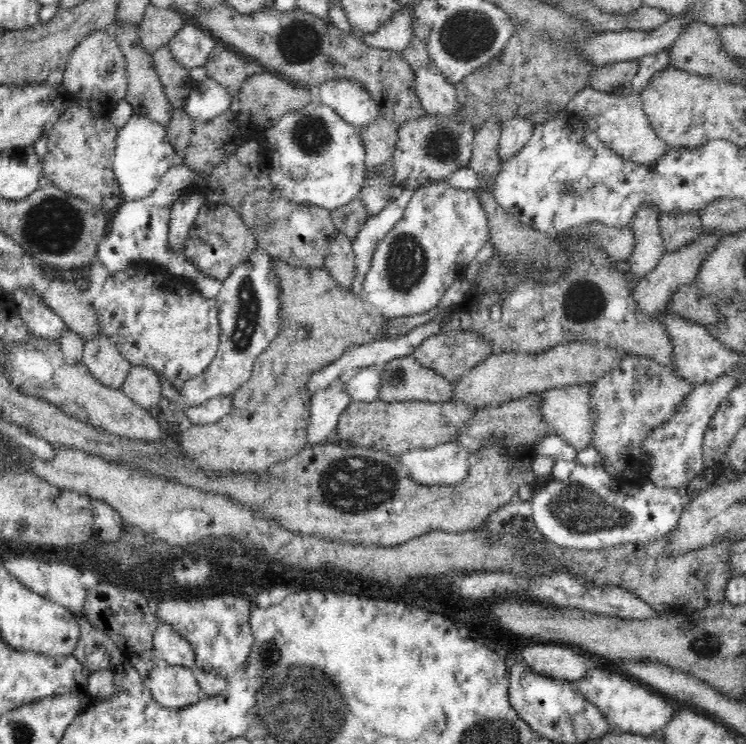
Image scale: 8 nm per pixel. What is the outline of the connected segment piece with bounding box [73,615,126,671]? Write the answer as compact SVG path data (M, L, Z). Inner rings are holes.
M84 615L76 619L81 629L81 636L73 656L82 666L90 670L103 668L113 669L125 663L125 654L122 653L108 636L92 628L91 623Z

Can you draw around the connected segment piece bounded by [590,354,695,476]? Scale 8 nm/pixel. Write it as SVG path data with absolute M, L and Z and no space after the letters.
M628 354L591 384L590 406L594 415L591 444L605 458L601 466L610 476L638 466L643 440L658 425L674 418L684 397L694 388L672 369L644 355Z

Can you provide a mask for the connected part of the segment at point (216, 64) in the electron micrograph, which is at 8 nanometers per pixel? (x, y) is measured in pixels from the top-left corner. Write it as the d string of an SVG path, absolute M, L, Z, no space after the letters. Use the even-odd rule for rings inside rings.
M217 44L203 67L206 69L207 77L219 82L232 96L249 77L246 72L248 61L227 45Z

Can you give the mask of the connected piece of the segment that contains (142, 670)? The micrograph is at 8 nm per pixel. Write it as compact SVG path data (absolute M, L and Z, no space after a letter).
M156 652L133 655L128 665L141 674L144 687L166 708L182 708L201 699L200 686L193 669L167 664Z

